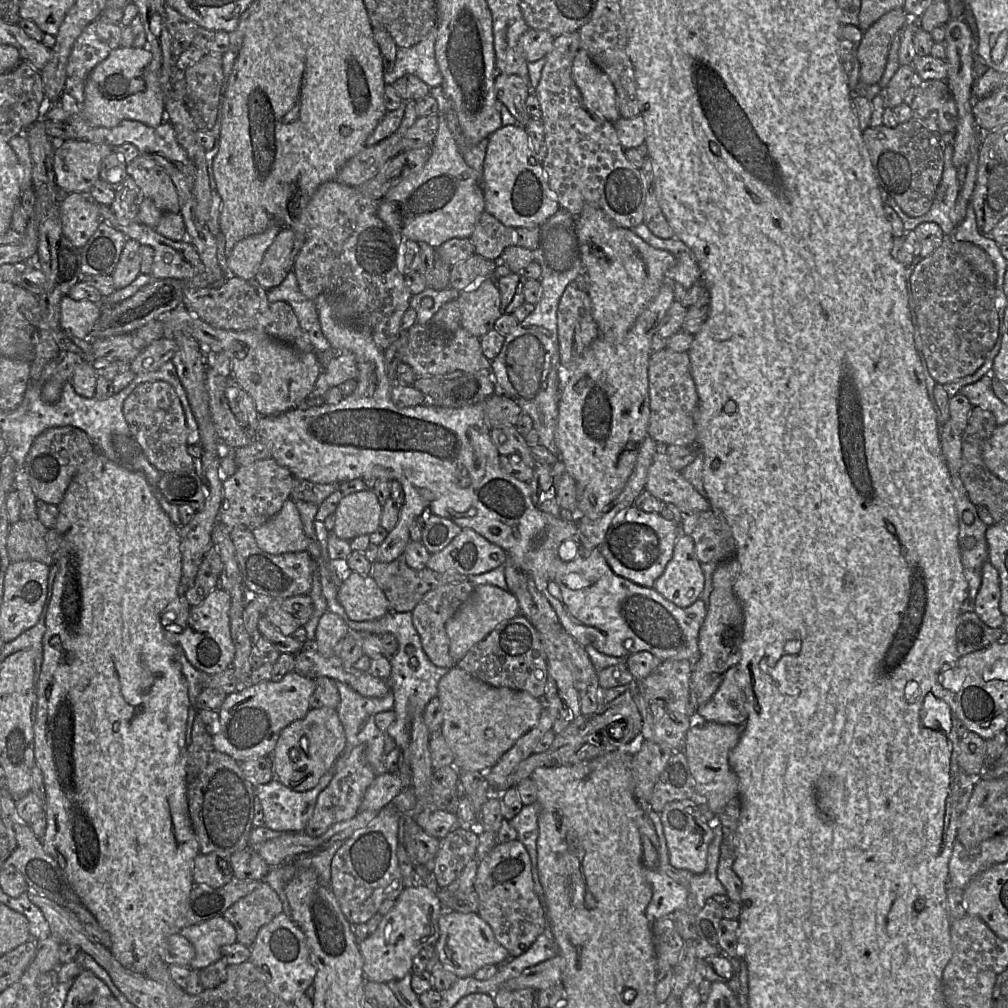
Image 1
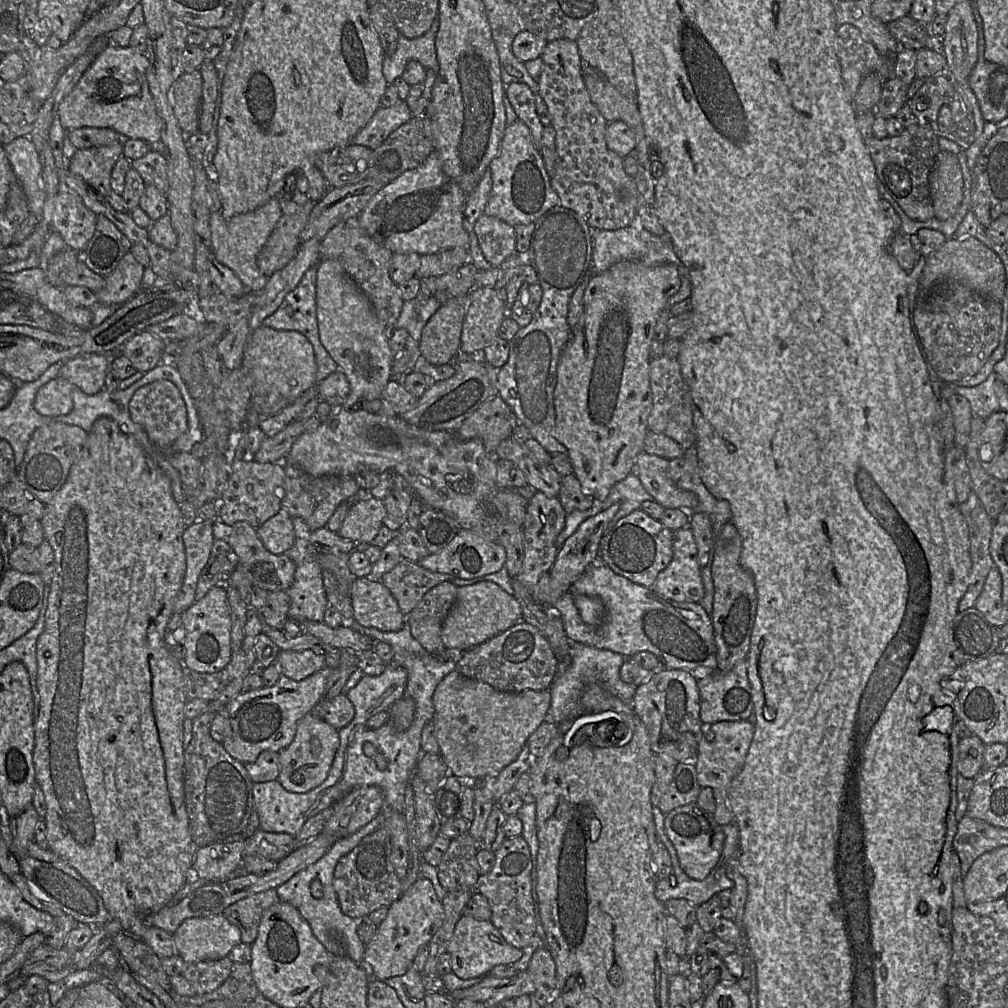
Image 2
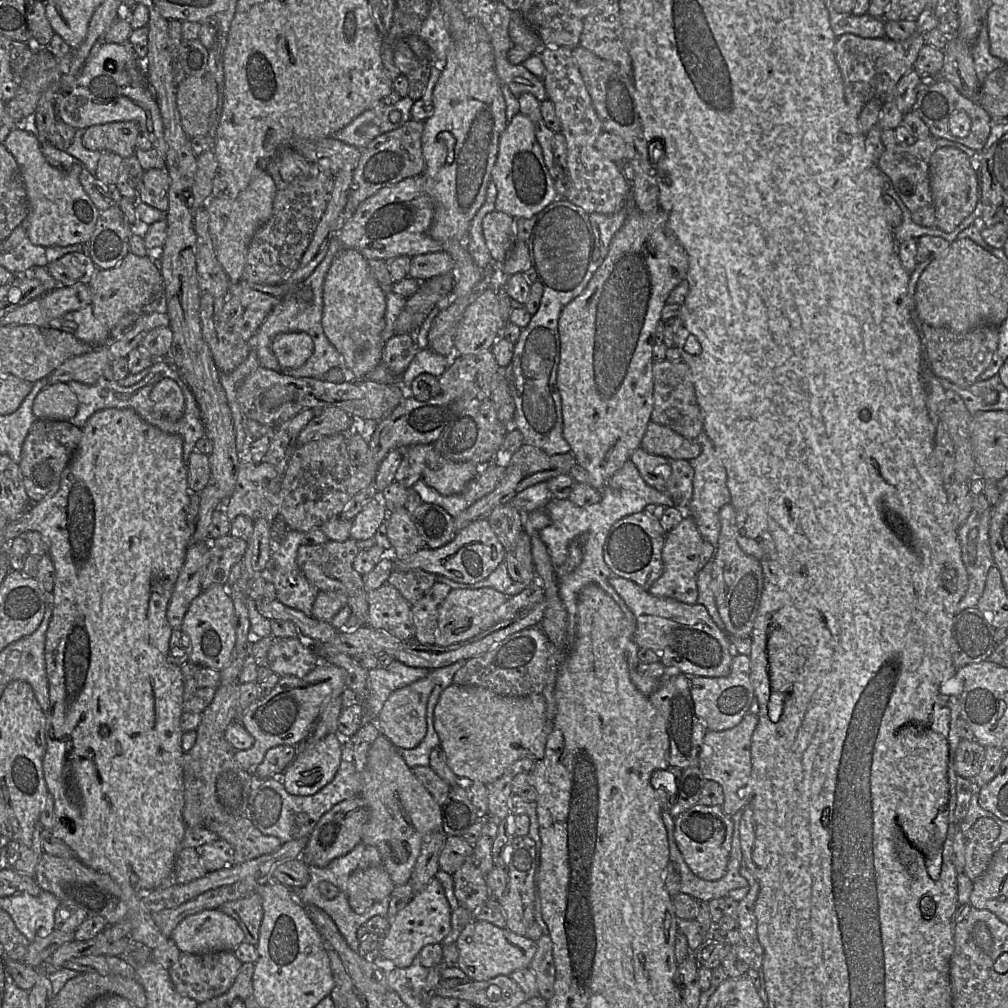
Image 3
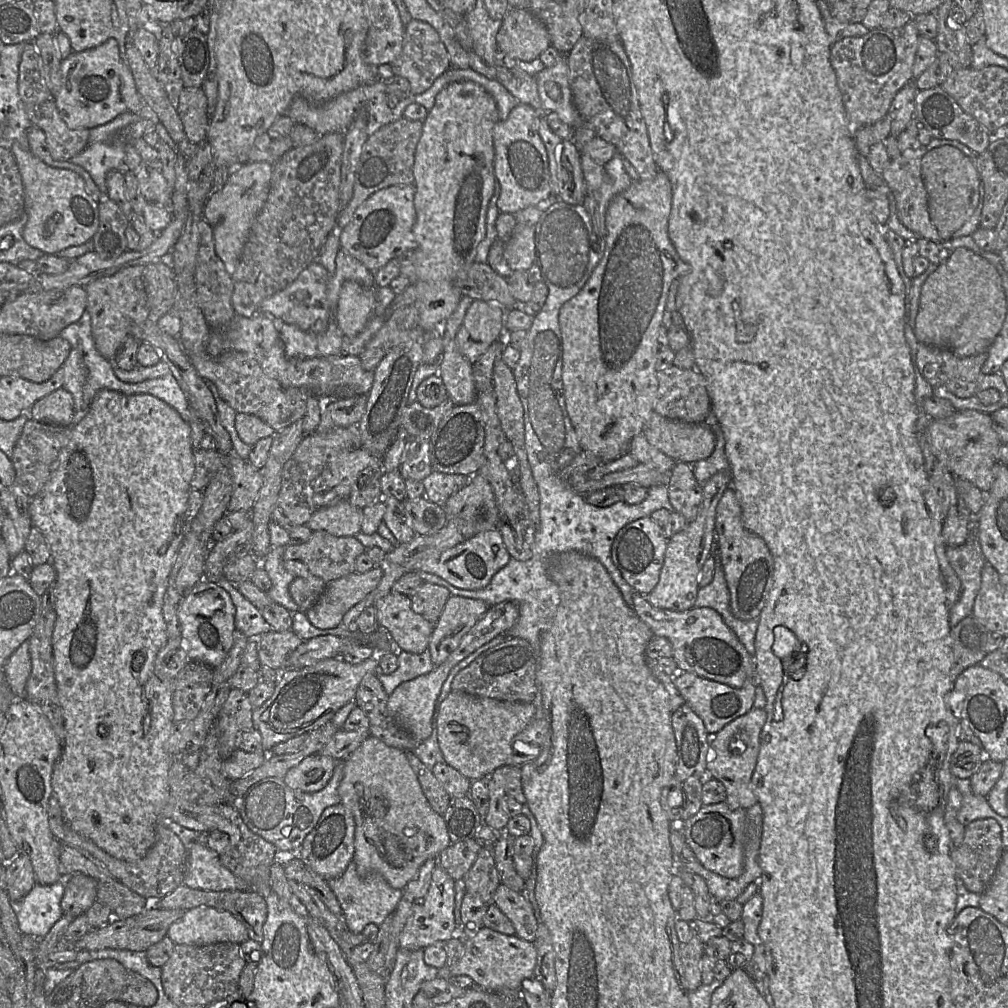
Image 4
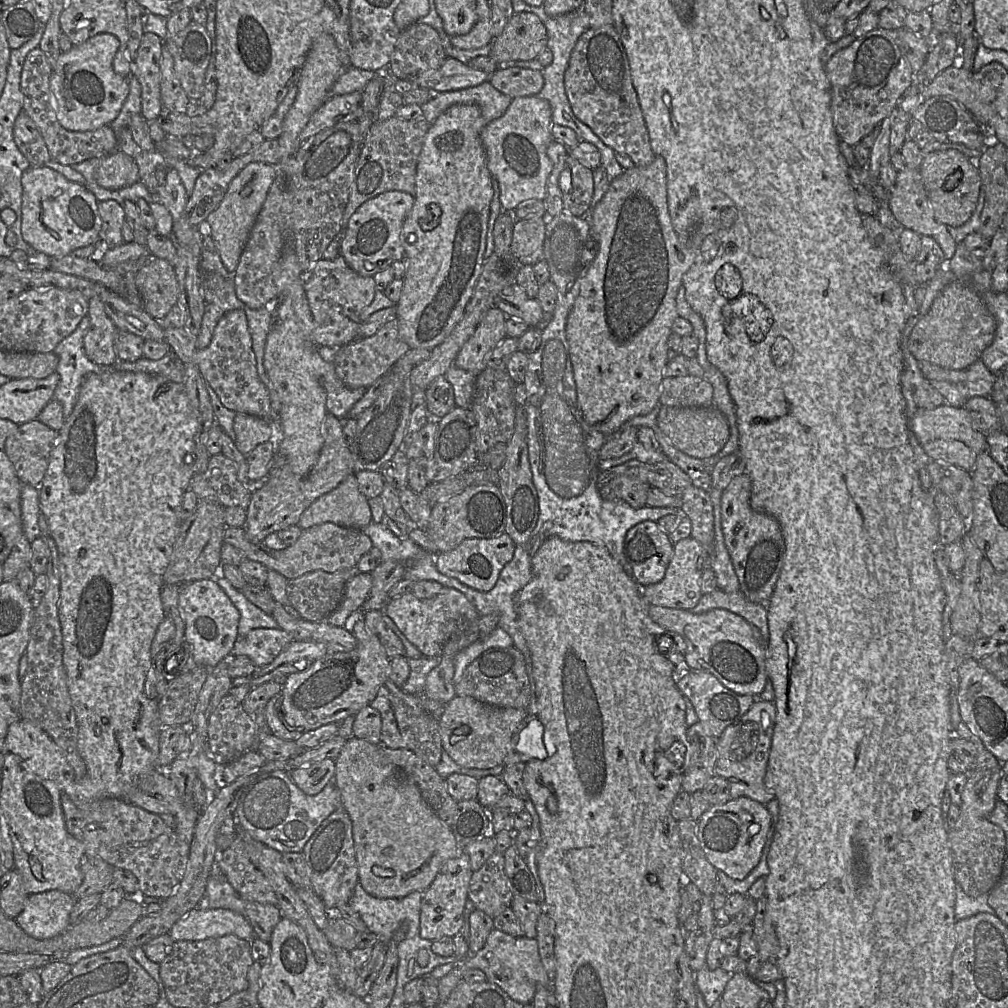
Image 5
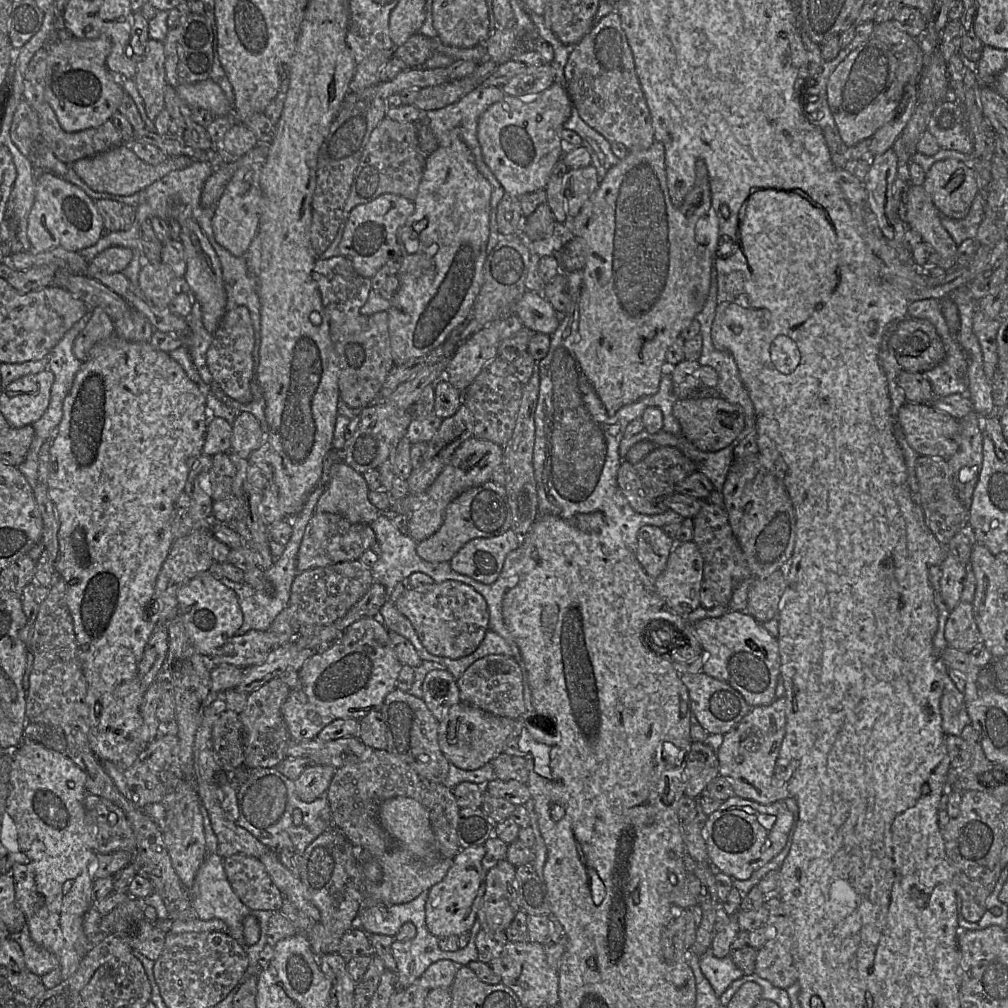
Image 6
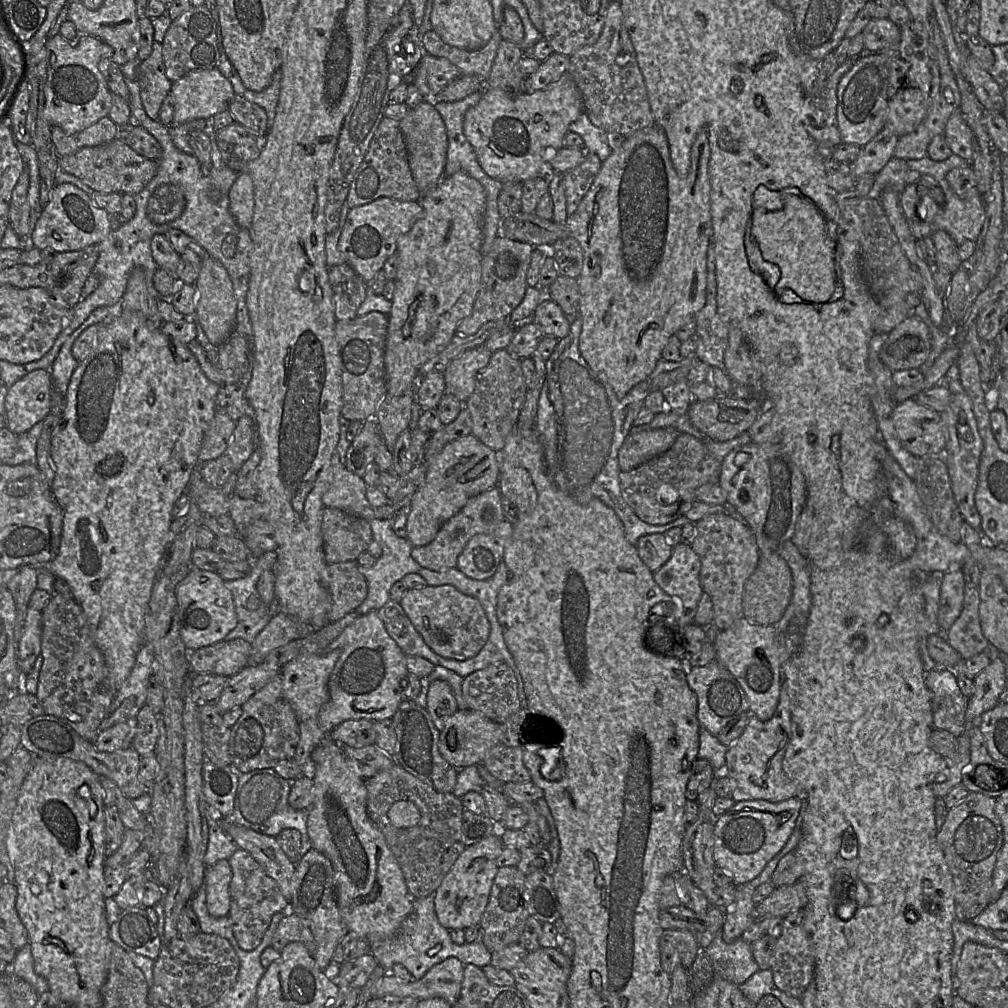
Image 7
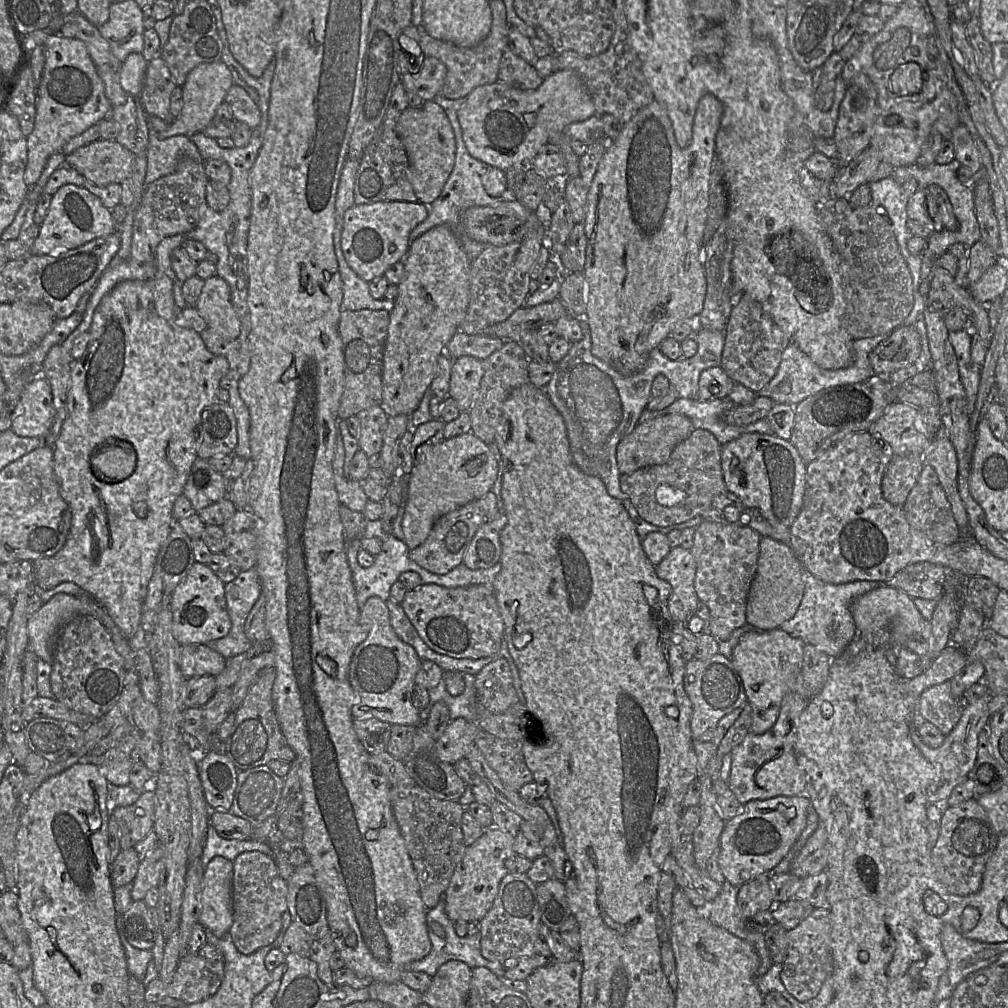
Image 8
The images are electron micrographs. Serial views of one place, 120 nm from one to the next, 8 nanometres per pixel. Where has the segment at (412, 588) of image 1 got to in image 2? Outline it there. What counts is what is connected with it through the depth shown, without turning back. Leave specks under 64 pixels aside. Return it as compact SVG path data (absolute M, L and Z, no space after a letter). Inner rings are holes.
M401 558L394 568L383 574L380 582L390 590L401 612L407 616L426 592L455 578L450 574L432 572L416 562Z

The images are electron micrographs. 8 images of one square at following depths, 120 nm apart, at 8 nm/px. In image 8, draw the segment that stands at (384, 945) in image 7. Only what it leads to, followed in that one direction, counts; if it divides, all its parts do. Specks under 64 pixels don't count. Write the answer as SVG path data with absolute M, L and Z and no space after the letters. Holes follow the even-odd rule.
M444 892L440 896L438 904L434 908L427 910L426 913L427 932L432 944L430 953L421 960L409 963L406 966L406 970L412 970L415 972L425 972L429 976L433 977L440 968L440 966L446 963L447 961L460 960L466 963L470 968L486 967L491 972L493 972L497 977L505 976L505 968L501 963L499 963L498 961L487 960L482 956L480 951L480 940L481 940L480 933L476 933L474 935L466 935L465 937L459 937L456 934L454 929L455 922L450 920L445 912L445 900L446 895ZM433 922L437 922L443 927L445 932L444 937L439 937L433 932L432 930Z

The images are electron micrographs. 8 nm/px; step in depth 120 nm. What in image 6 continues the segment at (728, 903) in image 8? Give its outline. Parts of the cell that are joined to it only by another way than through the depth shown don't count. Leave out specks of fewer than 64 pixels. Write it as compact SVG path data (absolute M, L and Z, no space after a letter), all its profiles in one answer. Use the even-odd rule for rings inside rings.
M711 951L701 956L700 968L718 997L733 981L744 976L744 972L734 964L730 955L717 958Z

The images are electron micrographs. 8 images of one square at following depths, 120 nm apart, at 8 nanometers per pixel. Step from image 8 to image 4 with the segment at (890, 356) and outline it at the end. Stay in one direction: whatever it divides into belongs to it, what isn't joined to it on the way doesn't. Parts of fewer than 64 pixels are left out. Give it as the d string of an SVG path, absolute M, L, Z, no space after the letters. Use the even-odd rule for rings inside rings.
M958 247L923 283L914 334L920 343L950 349L959 357L973 356L988 351L1006 312L1007 300L997 267L974 251Z

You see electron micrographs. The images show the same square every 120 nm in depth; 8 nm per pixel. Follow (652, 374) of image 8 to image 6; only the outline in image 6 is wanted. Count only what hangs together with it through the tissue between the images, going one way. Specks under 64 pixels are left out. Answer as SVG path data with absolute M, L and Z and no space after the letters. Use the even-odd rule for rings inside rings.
M583 270L567 273L566 276L569 293L568 310L559 327L550 335L547 355L536 363L540 387L534 417L533 468L537 482L538 517L553 515L569 520L578 513L601 512L609 537L616 544L624 545L636 553L638 531L641 527L652 525L663 528L668 524L682 523L684 518L672 510L657 515L645 515L631 508L617 482L618 470L623 461L619 455L619 445L628 424L640 418L644 410L652 406L662 411L662 430L674 436L681 435L680 424L672 413L673 406L678 400L674 394L674 383L667 368L654 395L625 405L614 415L609 416L574 353L578 338Z

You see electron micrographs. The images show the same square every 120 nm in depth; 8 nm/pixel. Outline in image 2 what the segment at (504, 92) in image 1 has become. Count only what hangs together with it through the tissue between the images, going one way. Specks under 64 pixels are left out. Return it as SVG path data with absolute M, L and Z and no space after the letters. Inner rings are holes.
M515 82L505 86L505 97L511 103L517 118L529 128L533 144L539 149L544 126L536 111L535 95L526 84Z

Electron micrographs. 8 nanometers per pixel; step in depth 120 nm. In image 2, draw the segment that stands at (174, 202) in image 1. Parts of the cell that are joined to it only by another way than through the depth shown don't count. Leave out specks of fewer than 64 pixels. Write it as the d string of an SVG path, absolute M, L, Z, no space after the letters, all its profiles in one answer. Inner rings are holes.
M150 148L144 156L132 160L130 167L139 173L145 185L153 185L162 194L167 195L169 182L166 160L159 149Z

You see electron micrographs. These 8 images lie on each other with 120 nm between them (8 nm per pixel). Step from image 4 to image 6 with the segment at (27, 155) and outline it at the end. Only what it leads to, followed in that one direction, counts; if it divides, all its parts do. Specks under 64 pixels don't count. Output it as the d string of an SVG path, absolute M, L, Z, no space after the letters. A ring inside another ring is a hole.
M51 172L38 175L35 184L35 202L28 216L27 237L34 252L62 247L79 252L94 245L104 234L103 218L95 201L81 188Z

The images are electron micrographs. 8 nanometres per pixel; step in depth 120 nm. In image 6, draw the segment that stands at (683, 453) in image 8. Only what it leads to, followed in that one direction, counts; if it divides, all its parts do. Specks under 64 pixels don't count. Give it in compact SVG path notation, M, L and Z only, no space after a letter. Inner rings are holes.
M658 447L636 464L622 461L617 474L618 486L631 508L645 515L657 515L670 510L664 503L667 496L676 493L675 486L697 472L696 464L675 447Z

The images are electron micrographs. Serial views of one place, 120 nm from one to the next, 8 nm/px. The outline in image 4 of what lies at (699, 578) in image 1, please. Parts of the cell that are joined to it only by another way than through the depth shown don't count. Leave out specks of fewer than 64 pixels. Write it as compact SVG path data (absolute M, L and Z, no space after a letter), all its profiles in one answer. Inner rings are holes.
M730 468L729 471L712 475L703 485L703 499L696 518L668 539L659 581L649 594L644 595L653 606L673 611L686 611L694 607L699 573L705 560L714 554L716 507L728 487L731 487Z

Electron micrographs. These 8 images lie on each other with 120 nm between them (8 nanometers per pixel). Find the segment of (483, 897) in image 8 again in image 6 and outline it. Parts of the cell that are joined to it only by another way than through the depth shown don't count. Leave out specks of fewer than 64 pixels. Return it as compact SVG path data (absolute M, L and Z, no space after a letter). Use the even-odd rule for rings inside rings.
M484 845L460 849L445 877L428 890L425 904L426 926L441 939L469 932L477 921L477 912L485 892L486 870L482 866Z

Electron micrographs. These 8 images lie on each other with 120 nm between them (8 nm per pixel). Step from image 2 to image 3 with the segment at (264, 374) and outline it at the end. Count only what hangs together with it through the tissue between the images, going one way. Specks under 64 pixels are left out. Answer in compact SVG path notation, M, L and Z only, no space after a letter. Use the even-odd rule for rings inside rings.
M287 332L272 339L271 349L282 369L298 368L312 355L314 343L306 332Z

